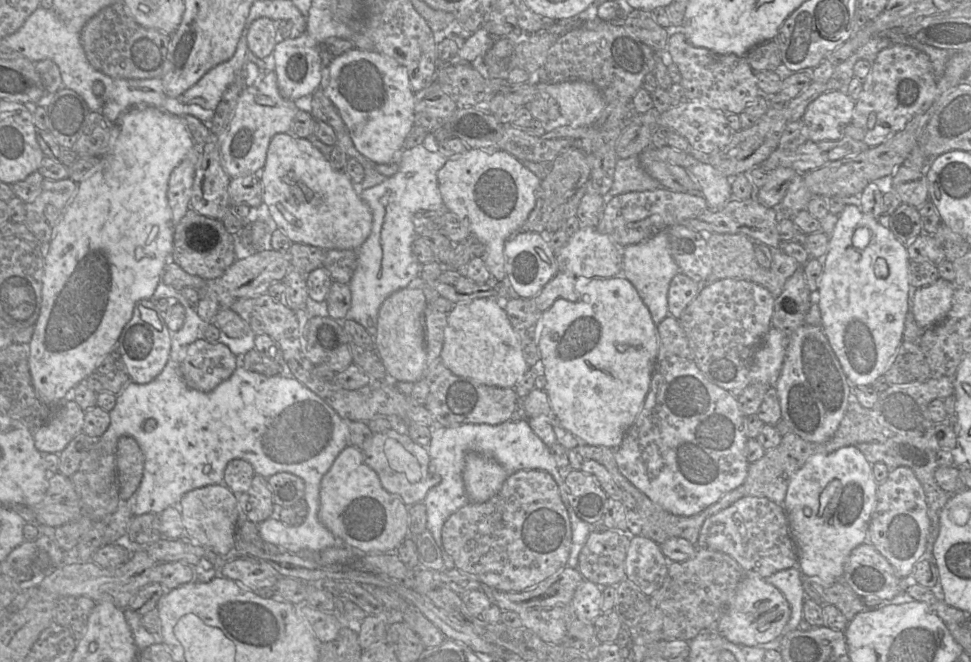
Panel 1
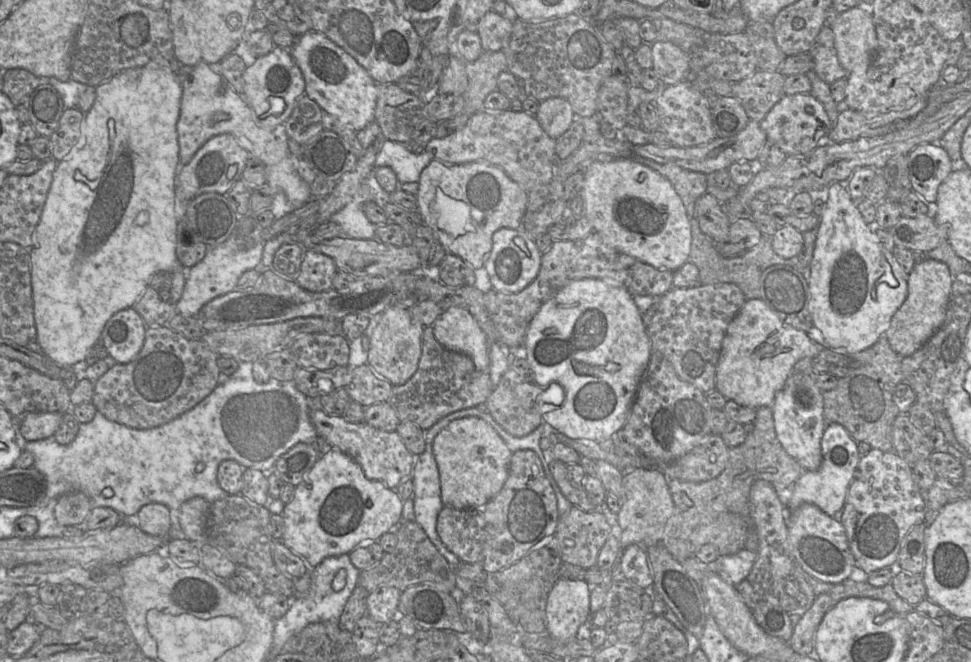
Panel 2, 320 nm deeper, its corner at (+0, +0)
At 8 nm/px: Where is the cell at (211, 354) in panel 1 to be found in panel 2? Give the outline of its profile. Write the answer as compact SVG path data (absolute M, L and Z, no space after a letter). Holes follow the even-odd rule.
M165 326L147 327L139 354L127 364L116 363L94 384L92 404L110 421L135 429L163 425L189 411L205 399L218 385L218 355L199 340L190 340Z

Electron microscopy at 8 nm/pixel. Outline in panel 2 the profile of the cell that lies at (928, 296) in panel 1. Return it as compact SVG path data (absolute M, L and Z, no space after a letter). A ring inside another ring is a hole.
M926 259L915 263L908 275L908 295L891 318L885 332L891 349L900 357L919 350L942 326L952 290L953 277L949 267L938 260Z

